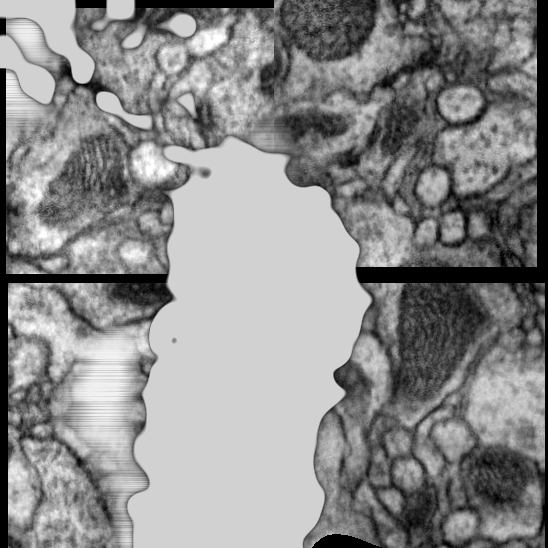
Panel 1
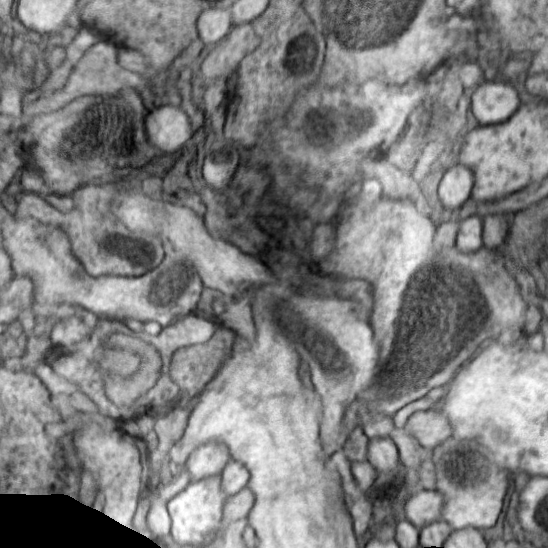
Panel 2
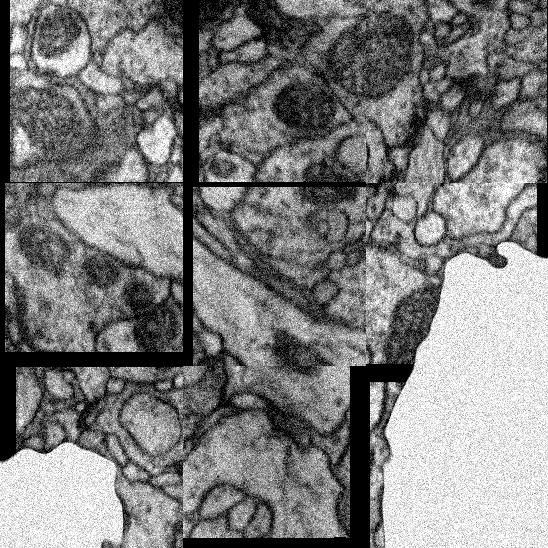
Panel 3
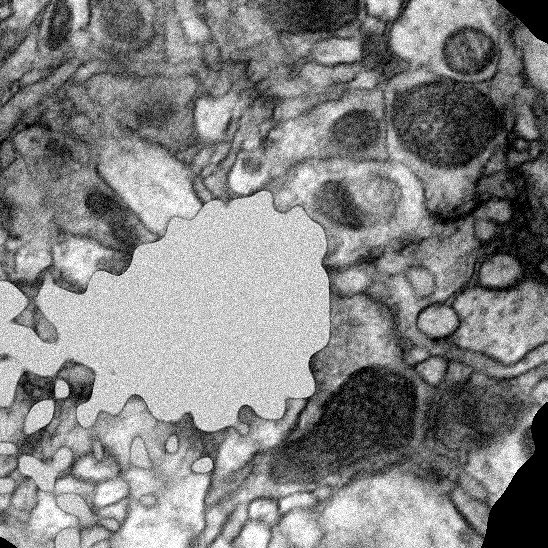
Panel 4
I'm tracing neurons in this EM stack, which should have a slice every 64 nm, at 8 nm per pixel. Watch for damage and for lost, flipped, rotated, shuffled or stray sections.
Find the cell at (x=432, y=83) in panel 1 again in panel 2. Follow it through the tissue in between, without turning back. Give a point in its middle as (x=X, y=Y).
(x=470, y=74)

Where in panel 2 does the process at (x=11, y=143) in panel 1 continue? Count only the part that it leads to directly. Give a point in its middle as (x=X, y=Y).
(x=12, y=101)

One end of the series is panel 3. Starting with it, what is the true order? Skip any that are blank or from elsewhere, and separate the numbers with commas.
3, 4, 2, 1

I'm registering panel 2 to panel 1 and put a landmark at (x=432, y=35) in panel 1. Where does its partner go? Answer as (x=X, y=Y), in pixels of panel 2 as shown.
(x=478, y=30)

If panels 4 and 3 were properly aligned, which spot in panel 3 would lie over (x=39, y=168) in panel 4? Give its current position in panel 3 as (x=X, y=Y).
(x=37, y=273)

